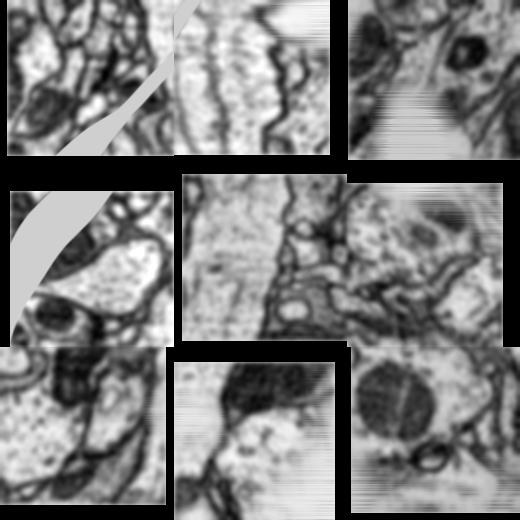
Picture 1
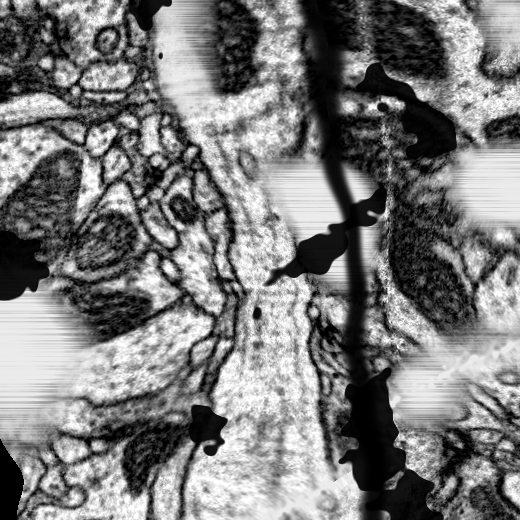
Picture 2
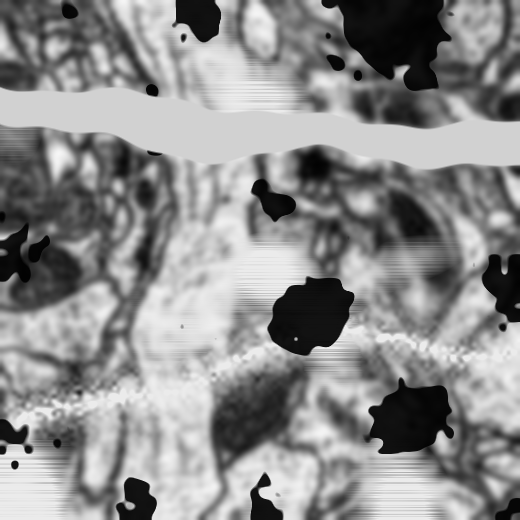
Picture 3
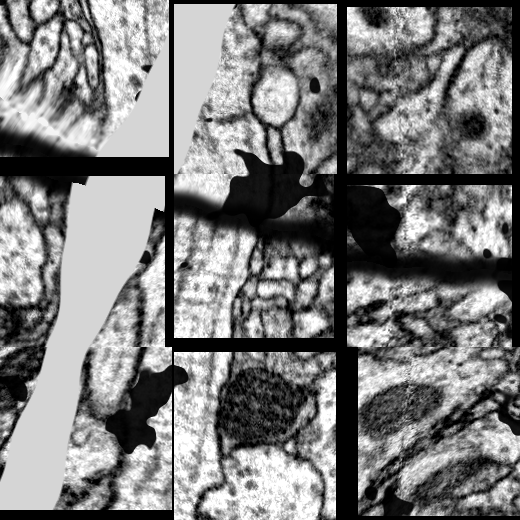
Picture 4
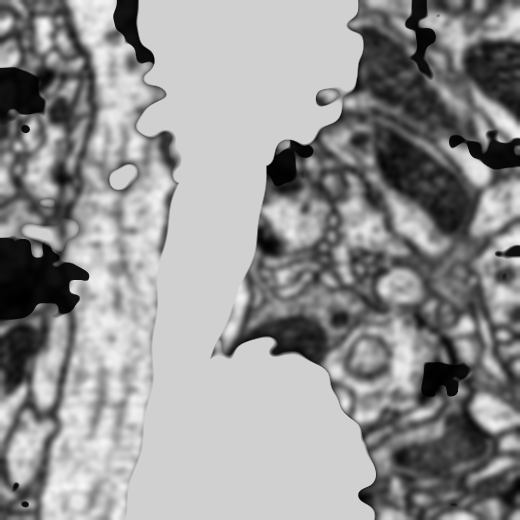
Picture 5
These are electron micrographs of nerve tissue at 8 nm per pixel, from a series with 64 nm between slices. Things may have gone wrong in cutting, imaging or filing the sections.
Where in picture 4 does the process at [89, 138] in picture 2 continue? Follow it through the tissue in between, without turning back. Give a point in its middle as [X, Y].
[41, 8]

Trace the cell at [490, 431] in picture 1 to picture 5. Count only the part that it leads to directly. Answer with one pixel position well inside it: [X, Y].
[466, 350]

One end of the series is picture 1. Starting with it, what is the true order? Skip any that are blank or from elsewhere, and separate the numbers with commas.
1, 4, 3, 5, 2

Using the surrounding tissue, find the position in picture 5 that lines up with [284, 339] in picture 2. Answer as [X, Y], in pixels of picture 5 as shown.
[132, 238]

